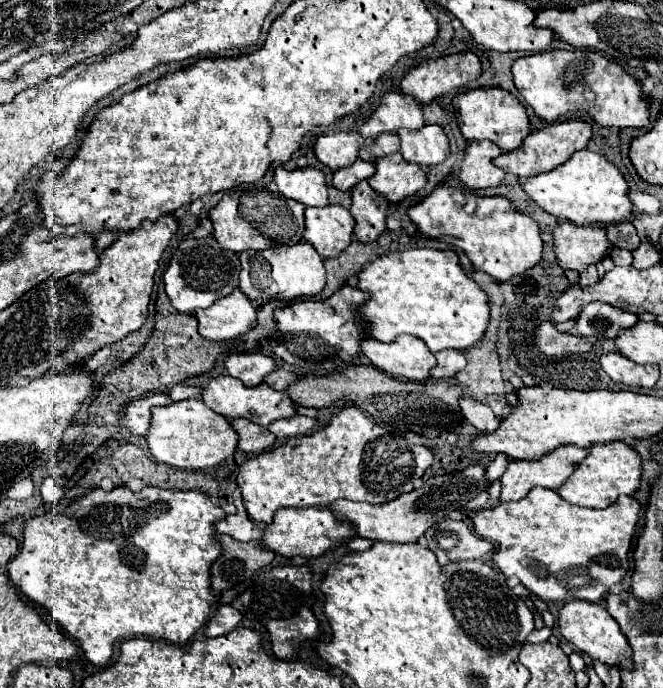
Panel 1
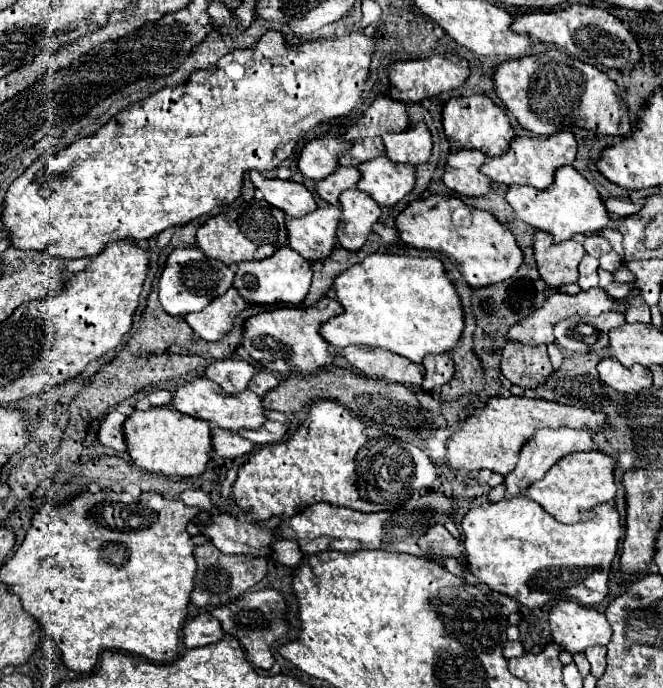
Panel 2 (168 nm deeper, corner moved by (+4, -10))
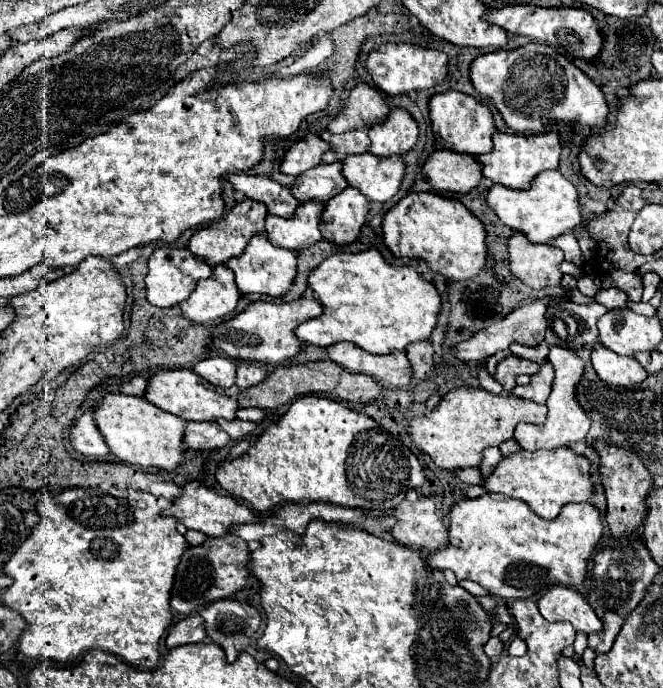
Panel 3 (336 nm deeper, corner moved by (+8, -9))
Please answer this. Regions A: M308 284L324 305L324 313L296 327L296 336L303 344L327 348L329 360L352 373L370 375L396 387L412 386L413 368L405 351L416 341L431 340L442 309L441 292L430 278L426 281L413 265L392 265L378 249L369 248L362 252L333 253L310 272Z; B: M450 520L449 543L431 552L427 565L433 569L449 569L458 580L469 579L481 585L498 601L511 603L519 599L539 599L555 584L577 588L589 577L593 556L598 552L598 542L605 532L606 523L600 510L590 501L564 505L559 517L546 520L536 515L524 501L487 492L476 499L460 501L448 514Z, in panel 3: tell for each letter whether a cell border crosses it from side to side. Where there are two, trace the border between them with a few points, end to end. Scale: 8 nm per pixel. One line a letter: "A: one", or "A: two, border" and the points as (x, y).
A: two, border (327, 348), (335, 342), (348, 341), (375, 354), (386, 354), (392, 351), (404, 352)
B: one

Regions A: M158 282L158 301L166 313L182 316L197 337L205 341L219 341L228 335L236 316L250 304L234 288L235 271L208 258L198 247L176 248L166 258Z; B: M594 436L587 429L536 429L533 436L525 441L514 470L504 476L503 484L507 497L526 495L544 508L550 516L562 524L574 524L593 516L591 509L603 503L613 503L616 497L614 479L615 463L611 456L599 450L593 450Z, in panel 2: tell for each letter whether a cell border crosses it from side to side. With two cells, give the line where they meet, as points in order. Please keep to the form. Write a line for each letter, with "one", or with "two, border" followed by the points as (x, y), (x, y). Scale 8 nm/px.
A: two, border (233, 285), (210, 301), (201, 310), (188, 312), (182, 316)
B: two, border (592, 450), (566, 453), (541, 478), (536, 479), (524, 491), (525, 494)

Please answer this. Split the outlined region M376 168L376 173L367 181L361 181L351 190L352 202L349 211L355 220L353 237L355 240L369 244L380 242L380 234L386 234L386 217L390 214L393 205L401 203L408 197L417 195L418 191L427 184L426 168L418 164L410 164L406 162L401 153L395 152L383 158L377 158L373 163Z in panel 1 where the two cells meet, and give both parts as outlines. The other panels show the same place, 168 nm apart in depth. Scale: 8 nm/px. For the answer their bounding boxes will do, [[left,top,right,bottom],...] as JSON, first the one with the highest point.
[[368,152,427,205],[349,181,393,244]]

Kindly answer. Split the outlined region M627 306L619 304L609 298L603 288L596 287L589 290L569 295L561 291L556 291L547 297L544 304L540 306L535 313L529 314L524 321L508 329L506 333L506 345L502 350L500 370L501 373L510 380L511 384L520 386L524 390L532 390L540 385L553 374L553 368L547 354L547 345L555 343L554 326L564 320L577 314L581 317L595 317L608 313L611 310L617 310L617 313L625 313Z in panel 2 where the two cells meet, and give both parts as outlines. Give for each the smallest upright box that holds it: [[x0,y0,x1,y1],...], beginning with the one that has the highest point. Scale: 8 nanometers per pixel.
[[506,287,627,346],[501,341,553,390]]

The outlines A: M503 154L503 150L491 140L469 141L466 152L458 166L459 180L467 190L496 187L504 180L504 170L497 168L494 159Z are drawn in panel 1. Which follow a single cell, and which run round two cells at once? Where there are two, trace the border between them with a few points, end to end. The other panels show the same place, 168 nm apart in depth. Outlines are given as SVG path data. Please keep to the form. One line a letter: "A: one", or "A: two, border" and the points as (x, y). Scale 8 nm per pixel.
A: one

